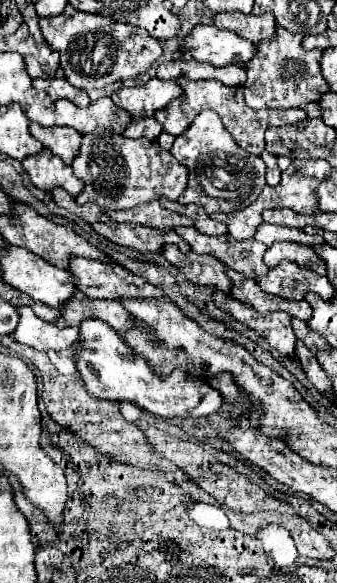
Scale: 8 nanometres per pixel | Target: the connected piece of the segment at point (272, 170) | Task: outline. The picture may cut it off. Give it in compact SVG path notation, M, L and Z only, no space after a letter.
M264 150L262 154L260 154L260 157L266 164L267 184L270 184L270 186L276 186L276 184L280 184L280 168L278 168L278 164L276 164L276 156L272 156L270 152Z

